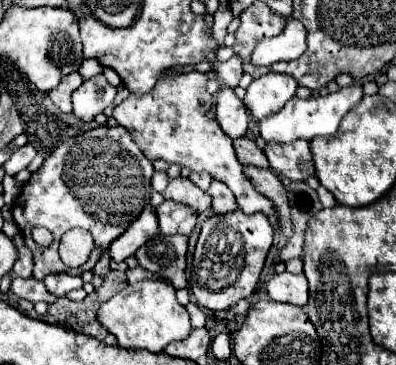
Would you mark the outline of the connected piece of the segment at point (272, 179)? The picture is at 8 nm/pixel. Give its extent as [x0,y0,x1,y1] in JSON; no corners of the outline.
[244,167,292,237]

